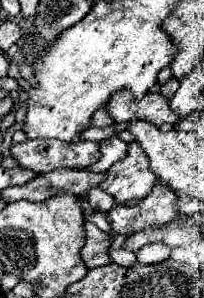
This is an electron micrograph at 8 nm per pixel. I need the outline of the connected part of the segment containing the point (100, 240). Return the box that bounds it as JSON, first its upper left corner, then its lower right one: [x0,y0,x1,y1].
[81,220,111,268]

